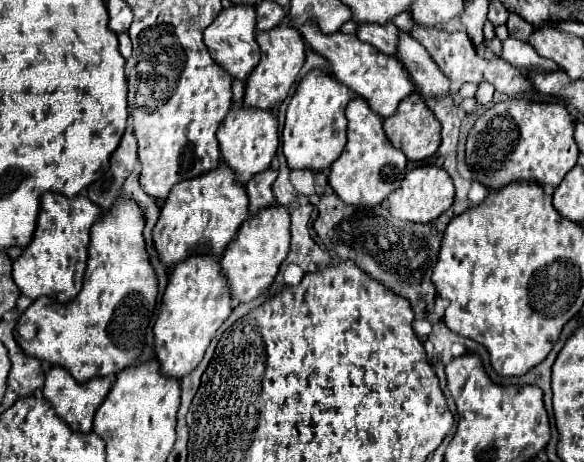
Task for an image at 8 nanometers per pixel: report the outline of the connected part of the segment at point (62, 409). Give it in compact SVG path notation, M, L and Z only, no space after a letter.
M56 365L46 373L46 383L44 383L42 391L44 391L44 397L48 399L48 403L58 413L58 417L62 417L74 431L88 433L88 431L92 431L92 417L94 417L96 409L100 407L100 403L104 401L104 397L108 395L110 387L112 387L112 381L108 377L94 377L86 383L78 383L70 373L66 373L66 369Z

